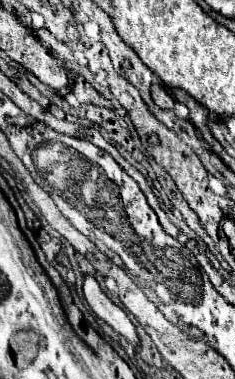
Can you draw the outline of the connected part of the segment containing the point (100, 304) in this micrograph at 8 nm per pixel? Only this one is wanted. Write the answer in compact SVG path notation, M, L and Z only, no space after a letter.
M87 275L85 277L85 283L83 283L83 295L85 295L85 301L89 303L89 307L93 309L93 313L103 319L107 325L111 325L119 335L123 335L129 343L137 345L137 333L135 333L135 327L133 323L129 321L127 313L117 307L101 289L101 285L97 283L95 277Z

